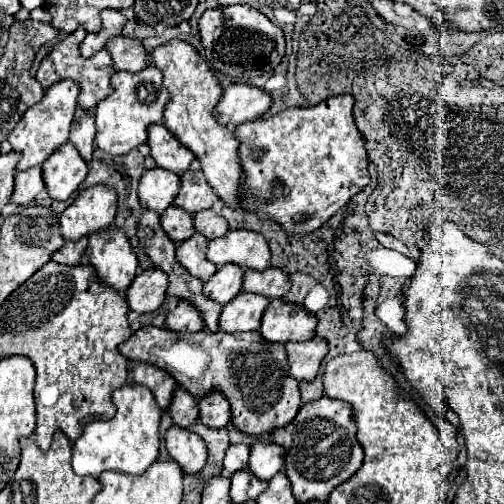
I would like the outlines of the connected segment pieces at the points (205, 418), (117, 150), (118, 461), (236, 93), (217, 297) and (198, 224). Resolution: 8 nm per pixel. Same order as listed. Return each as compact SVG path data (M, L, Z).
M212 391L198 399L200 421L208 427L226 427L230 423L230 405L220 391Z
M146 67L136 75L114 73L112 85L114 93L96 105L96 147L110 155L124 155L146 143L146 127L150 123L162 123L168 91L162 85L162 73L158 67Z
M128 383L112 393L112 403L116 405L116 415L110 421L94 421L92 425L86 425L80 439L72 445L72 471L76 475L98 477L104 471L142 475L158 459L162 411L156 409L152 393L140 389L140 385Z
M228 85L214 107L214 117L220 125L236 127L260 119L270 109L270 103L272 99L264 89L252 85Z
M224 265L204 283L202 293L208 299L226 305L242 291L242 275L244 269L240 269L238 265Z
M206 209L206 211L200 211L200 213L194 215L194 229L198 233L202 233L208 241L212 241L216 237L226 235L230 227L228 227L228 221L222 215L214 213L212 209Z

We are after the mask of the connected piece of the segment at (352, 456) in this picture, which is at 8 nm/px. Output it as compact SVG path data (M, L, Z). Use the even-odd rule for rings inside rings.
M322 397L300 407L292 425L272 431L274 443L286 451L284 473L292 483L292 495L298 503L326 501L334 487L348 481L362 465L364 453L356 441L356 423L352 407L346 401Z

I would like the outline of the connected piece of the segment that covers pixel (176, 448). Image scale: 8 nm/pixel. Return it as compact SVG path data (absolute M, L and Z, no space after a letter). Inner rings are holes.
M174 425L166 431L164 441L168 455L180 465L184 473L200 473L200 469L206 465L206 443L190 429L176 429Z

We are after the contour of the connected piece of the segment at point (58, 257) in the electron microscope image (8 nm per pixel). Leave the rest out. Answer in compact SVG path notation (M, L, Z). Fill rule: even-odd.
M82 237L80 241L66 241L62 249L58 249L52 255L52 261L62 263L62 265L78 265L82 261L86 247L88 247L88 237Z

